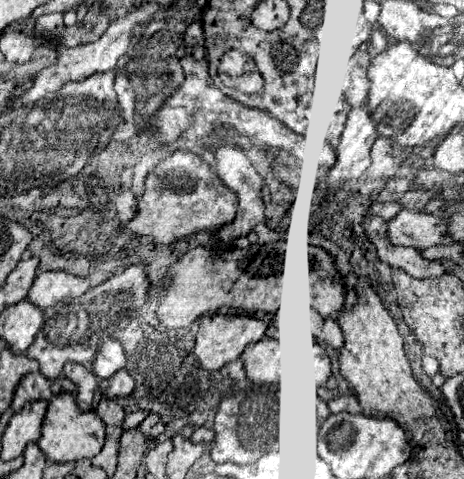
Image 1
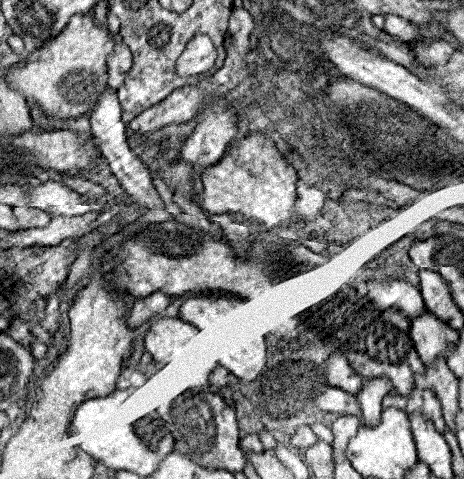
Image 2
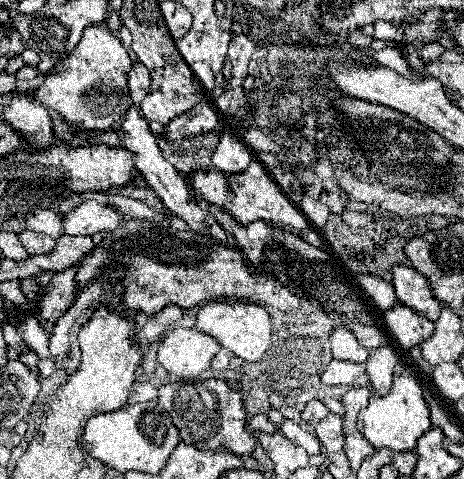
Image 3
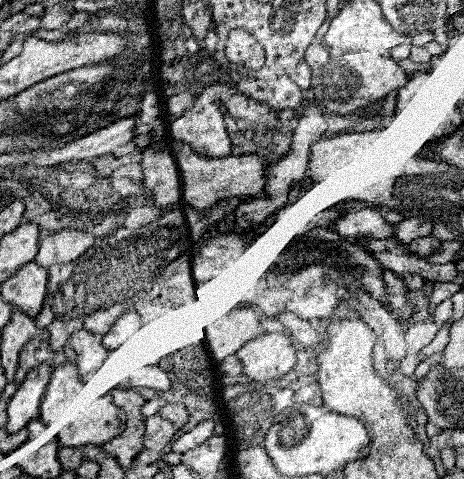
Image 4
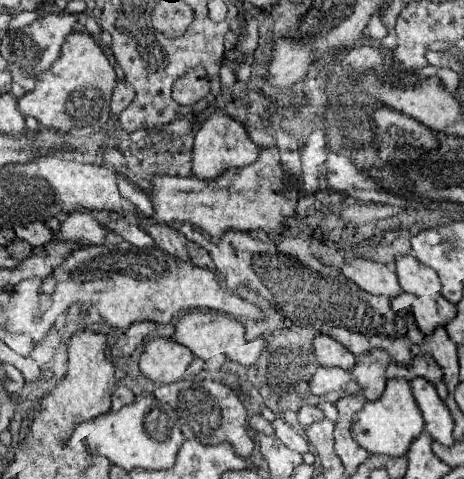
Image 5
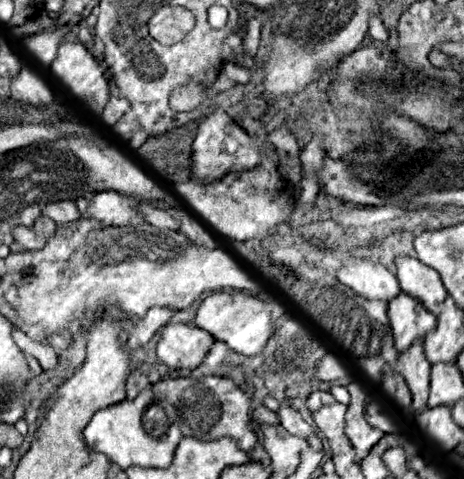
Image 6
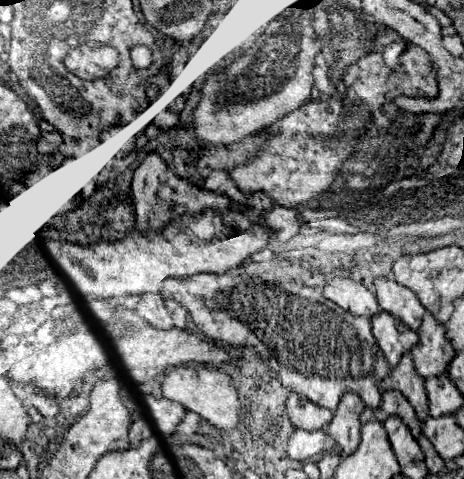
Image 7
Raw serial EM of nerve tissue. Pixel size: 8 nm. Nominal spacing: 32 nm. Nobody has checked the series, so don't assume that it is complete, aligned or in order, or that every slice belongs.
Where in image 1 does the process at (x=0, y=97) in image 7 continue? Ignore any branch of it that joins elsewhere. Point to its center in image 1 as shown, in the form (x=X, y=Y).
(x=414, y=101)

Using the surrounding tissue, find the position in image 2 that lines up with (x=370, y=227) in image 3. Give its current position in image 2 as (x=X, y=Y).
(x=368, y=214)

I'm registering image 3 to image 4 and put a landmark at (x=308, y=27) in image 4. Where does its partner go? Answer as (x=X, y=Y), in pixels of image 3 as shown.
(x=147, y=56)

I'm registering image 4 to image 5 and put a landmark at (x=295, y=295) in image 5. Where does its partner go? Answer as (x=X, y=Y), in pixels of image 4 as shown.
(x=141, y=262)

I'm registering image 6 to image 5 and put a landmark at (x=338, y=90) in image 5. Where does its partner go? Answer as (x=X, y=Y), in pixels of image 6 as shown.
(x=340, y=93)

